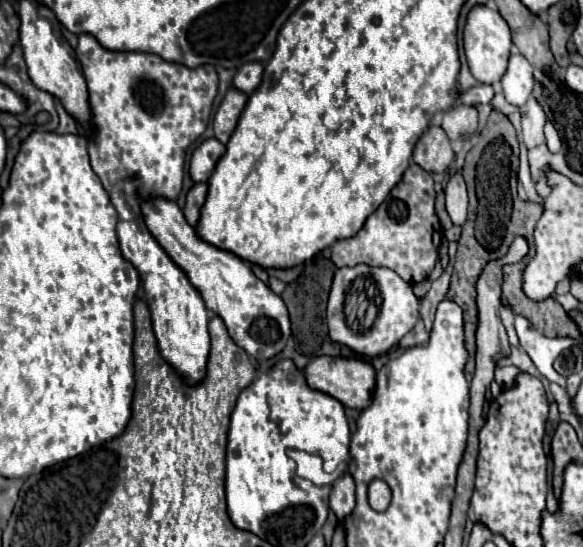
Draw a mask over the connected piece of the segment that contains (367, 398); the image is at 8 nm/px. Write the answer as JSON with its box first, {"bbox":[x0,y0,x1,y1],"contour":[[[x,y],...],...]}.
{"bbox":[304,357,376,409],"contour":[[[316,357],[304,369],[304,377],[310,389],[322,391],[334,399],[338,399],[344,407],[350,409],[366,409],[372,401],[372,391],[376,383],[376,373],[368,361],[362,359],[342,359],[342,357]]]}

